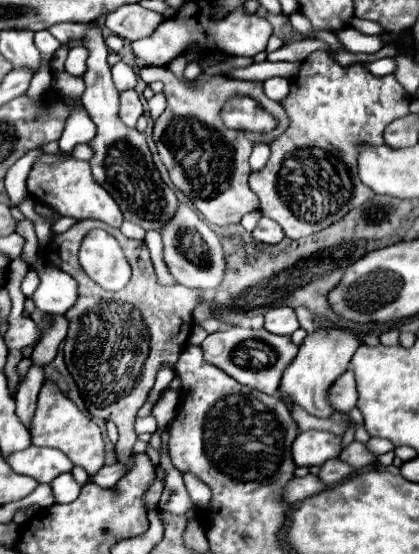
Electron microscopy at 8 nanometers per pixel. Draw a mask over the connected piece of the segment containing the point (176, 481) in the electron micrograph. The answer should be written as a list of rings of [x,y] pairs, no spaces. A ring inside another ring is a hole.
[[[164,445],[160,447],[159,454],[159,466],[166,473],[165,488],[164,492],[162,492],[162,498],[160,498],[160,508],[164,508],[166,512],[172,512],[172,514],[186,514],[194,506],[192,506],[190,496],[188,496],[188,492],[184,488],[180,471],[173,466]]]

